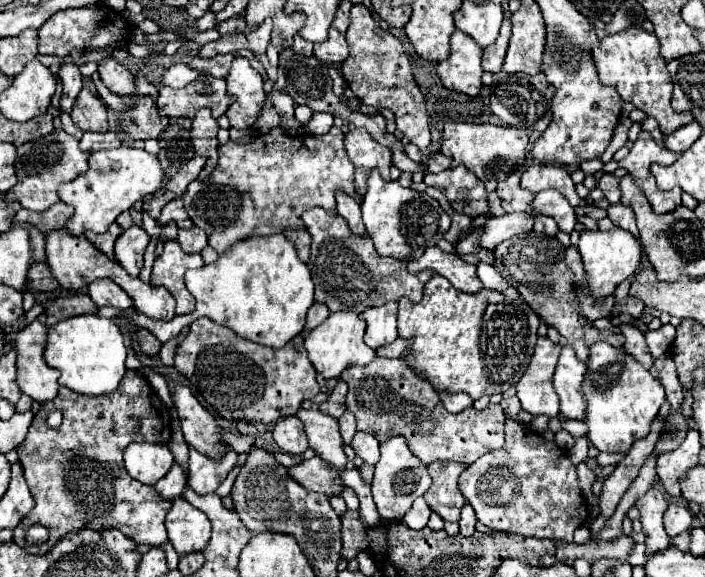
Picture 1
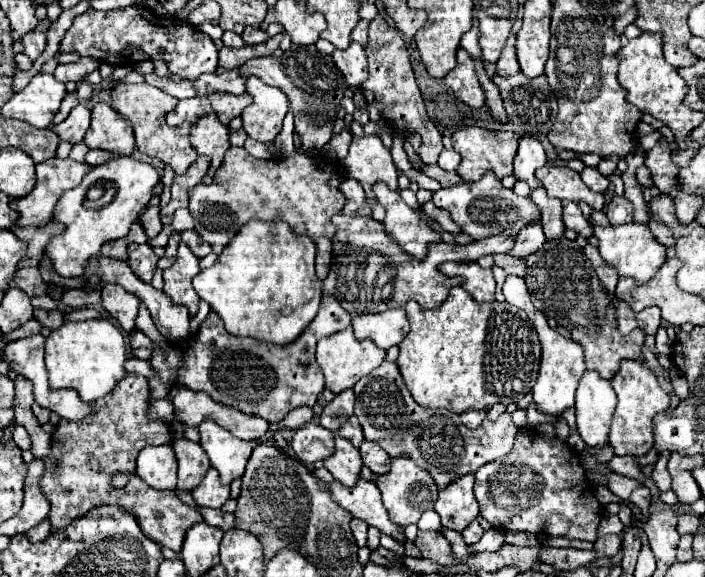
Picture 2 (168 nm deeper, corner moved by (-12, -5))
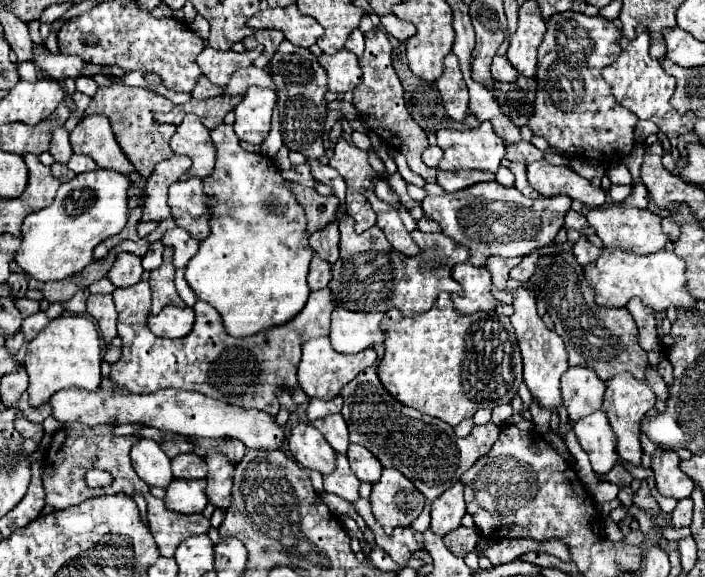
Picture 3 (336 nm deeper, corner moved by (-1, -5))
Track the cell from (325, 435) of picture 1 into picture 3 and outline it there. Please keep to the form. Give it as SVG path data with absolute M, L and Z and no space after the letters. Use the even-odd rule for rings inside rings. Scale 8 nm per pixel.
M337 456L337 468L333 474L323 476L325 492L335 494L347 502L355 502L359 498L359 480L349 468L349 460L345 456Z

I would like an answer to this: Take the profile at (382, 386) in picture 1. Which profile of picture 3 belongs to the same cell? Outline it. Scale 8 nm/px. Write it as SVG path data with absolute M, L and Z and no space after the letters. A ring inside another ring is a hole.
M375 366L357 374L357 378L341 390L341 396L345 400L341 414L349 426L349 440L369 448L383 468L397 468L427 500L439 498L459 482L463 472L485 456L499 436L499 428L493 422L487 422L475 426L467 438L457 438L453 428L443 420L419 414L415 408L407 408L391 398L387 390L383 390Z

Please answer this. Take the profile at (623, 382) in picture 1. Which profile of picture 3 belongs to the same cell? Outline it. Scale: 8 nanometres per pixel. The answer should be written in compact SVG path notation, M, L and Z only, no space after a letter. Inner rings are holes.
M629 372L617 374L615 378L609 380L607 384L607 392L605 392L605 400L603 400L603 408L607 412L609 424L613 428L613 432L617 434L619 442L617 442L617 454L621 460L639 466L641 464L641 444L639 444L639 422L641 418L655 406L655 394L649 388L649 384L639 382L637 378L633 378Z

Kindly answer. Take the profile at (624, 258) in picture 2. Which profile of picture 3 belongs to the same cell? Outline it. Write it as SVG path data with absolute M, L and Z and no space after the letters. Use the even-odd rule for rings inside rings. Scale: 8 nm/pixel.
M611 204L603 208L591 208L587 212L587 222L595 228L605 248L619 248L635 254L651 254L665 248L667 244L667 234L661 228L661 216L653 214L651 210L641 210L625 204Z

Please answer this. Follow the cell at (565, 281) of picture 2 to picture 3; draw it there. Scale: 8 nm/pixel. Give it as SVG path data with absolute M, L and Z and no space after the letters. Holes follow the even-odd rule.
M571 252L539 258L537 270L529 280L535 298L547 302L547 312L555 322L555 332L563 338L569 352L569 366L587 366L597 372L601 380L609 380L621 372L631 372L637 380L645 382L645 370L651 366L647 352L639 346L637 326L627 308L601 308L595 306L595 296L585 284L583 266L577 264Z

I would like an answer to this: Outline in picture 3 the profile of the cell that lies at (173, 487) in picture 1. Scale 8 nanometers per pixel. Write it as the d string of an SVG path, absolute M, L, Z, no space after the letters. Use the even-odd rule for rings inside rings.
M181 454L173 458L171 468L173 468L175 478L185 478L185 480L207 478L207 464L197 454Z

